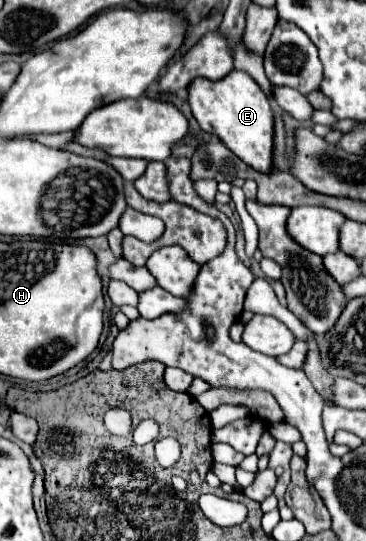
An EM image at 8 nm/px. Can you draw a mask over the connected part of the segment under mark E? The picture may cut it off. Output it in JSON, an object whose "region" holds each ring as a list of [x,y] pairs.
{"region":[[[232,69],[222,81],[194,79],[188,85],[188,103],[192,115],[206,133],[218,135],[226,147],[256,171],[270,173],[272,169],[272,109],[270,101],[258,83],[244,71]]]}

